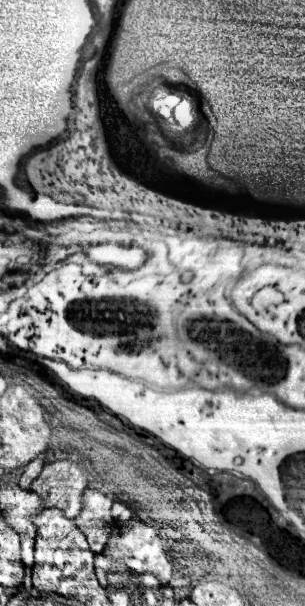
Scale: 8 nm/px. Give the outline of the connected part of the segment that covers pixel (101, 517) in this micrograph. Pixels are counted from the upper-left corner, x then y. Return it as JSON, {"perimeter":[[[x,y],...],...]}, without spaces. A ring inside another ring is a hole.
{"perimeter":[[[86,490],[82,498],[82,512],[74,518],[74,524],[86,536],[92,552],[102,552],[106,546],[114,520],[110,514],[114,500],[98,490]]]}

